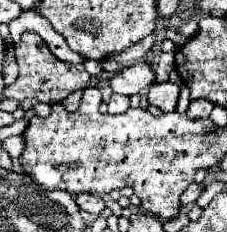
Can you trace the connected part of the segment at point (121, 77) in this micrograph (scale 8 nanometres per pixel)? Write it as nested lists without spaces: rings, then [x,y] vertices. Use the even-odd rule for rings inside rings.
[[[144,61],[120,69],[110,79],[112,91],[120,93],[120,95],[128,95],[128,97],[144,91],[152,83],[154,83],[154,69],[148,63],[144,63]]]

